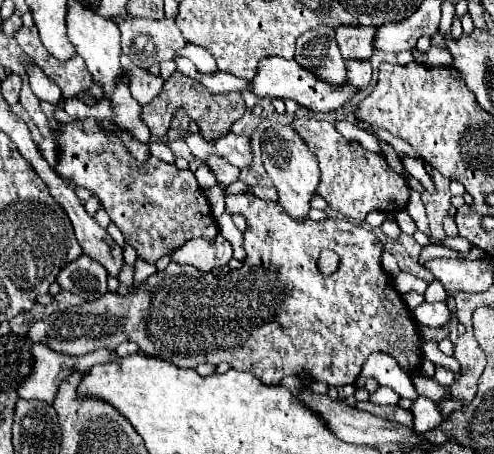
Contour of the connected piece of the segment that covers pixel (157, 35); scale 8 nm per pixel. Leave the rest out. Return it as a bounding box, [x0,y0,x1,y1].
[119,17,187,69]

